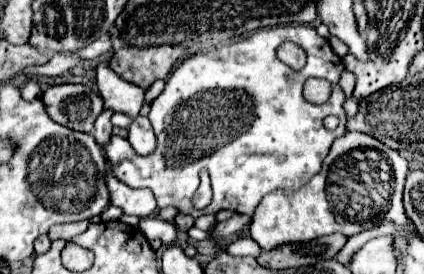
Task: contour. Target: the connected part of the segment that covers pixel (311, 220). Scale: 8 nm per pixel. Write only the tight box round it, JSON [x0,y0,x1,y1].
[250,133,408,251]

